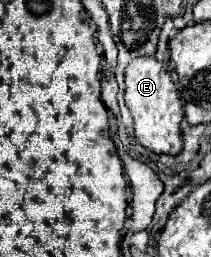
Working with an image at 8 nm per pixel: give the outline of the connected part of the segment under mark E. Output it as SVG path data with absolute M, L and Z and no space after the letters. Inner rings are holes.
M136 58L126 68L126 106L134 118L136 142L154 154L180 154L182 134L180 122L184 120L184 108L178 96L178 88L164 64L156 58Z

